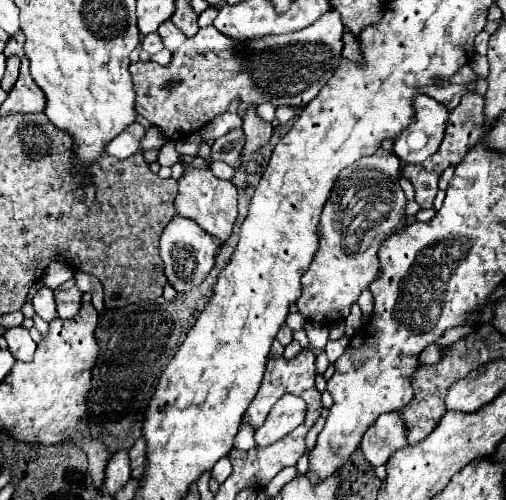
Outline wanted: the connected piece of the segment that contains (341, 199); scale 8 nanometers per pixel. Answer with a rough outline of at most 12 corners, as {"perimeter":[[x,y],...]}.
{"perimeter":[[399,157],[343,169],[297,309],[329,325],[379,275],[405,227]]}

